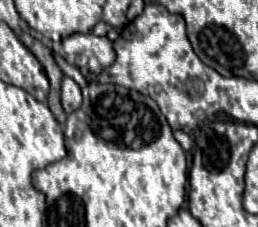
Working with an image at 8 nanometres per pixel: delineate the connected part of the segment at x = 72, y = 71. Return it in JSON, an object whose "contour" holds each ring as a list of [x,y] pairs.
{"contour":[[[53,52],[53,54],[54,54],[54,58],[55,58],[56,62],[58,63],[58,65],[61,68],[61,70],[63,71],[63,73],[67,76],[72,77],[79,84],[79,86],[81,88],[83,88],[83,86],[85,86],[87,81],[84,78],[84,76],[82,75],[82,73],[79,71],[79,69],[75,66],[68,64],[58,54],[56,54],[54,52]]]}

